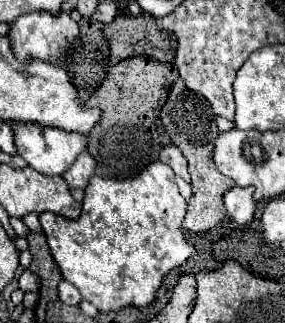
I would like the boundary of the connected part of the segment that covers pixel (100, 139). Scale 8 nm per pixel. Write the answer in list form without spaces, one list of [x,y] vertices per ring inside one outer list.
[[[144,55],[128,57],[108,69],[102,85],[84,101],[88,107],[102,109],[100,123],[88,135],[88,151],[98,163],[96,175],[110,179],[134,177],[158,159],[160,149],[170,145],[158,111],[178,77],[174,63],[160,63]]]

